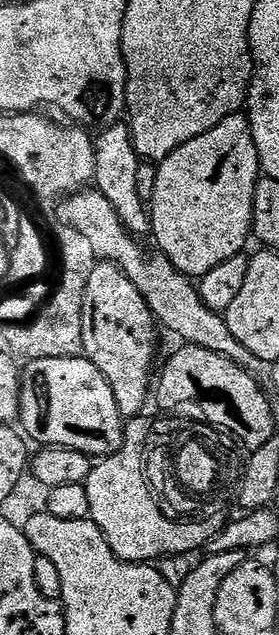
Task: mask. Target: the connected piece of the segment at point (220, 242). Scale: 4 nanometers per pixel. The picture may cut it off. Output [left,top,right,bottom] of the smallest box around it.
[150,113,262,277]

